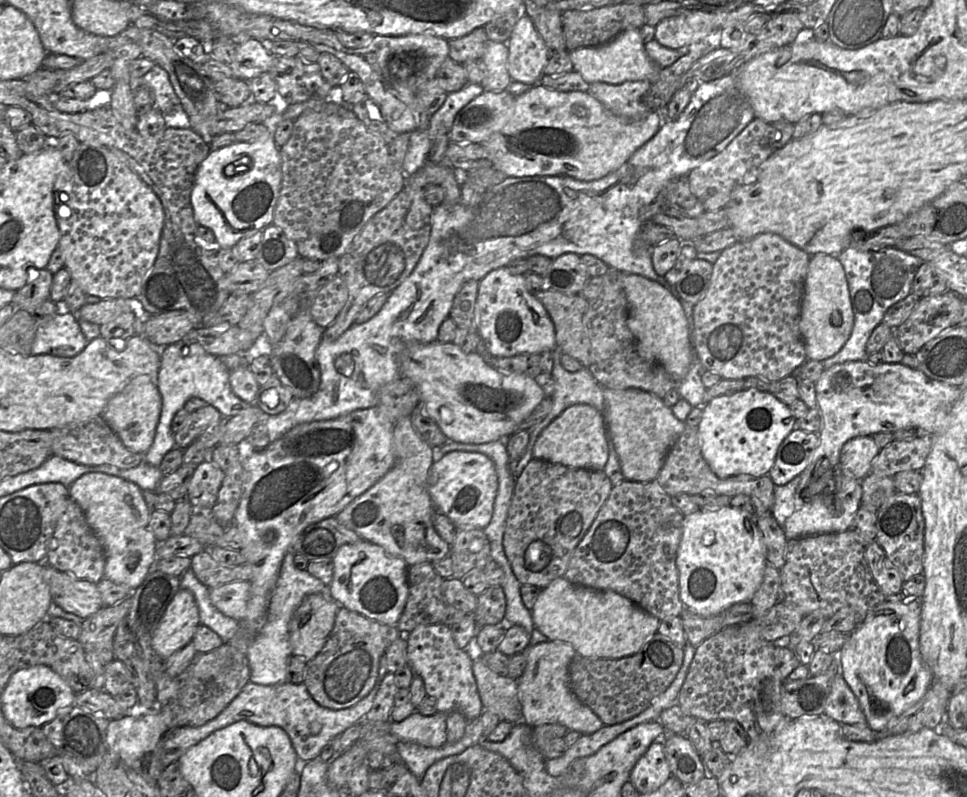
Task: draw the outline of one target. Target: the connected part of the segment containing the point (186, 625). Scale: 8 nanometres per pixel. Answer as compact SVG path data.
M179 589L169 603L152 637L152 648L163 660L192 642L200 624L194 595Z

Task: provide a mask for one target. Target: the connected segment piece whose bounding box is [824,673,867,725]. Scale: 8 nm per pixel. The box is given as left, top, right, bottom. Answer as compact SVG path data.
M837 673L831 683L824 714L841 725L867 724L858 699L841 673Z

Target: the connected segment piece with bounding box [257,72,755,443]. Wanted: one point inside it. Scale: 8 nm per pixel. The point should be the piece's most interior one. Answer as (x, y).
(546, 215)

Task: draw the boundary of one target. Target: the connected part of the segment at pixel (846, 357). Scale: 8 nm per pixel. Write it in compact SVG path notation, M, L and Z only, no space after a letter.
M849 245L836 257L845 270L854 325L844 346L832 357L821 361L824 369L844 362L866 360L866 343L872 331L892 305L911 293L914 276L923 262L919 257L893 246L862 250Z

